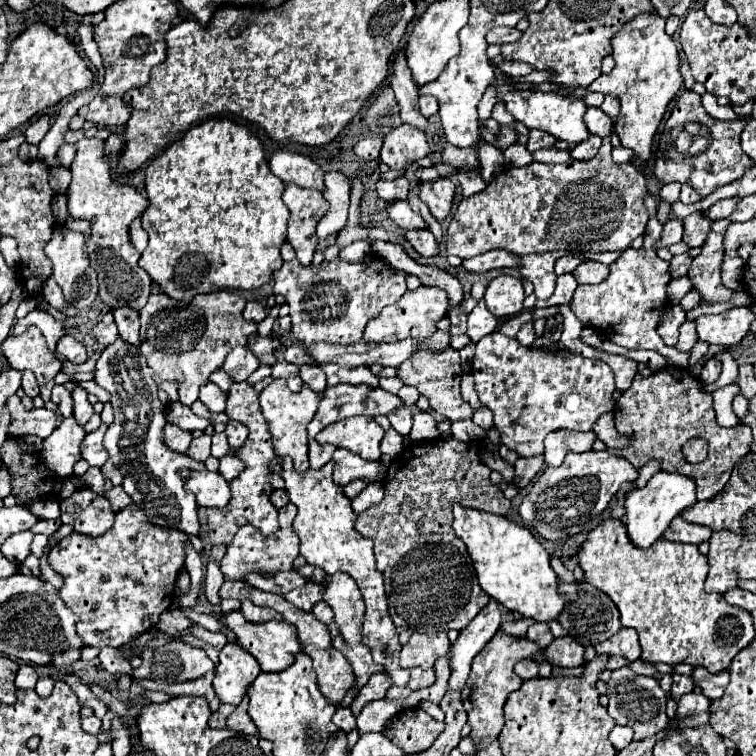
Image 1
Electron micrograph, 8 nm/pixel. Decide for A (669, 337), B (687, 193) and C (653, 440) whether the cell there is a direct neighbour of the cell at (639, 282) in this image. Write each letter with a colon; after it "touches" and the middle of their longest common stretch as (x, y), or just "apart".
A: touches (658, 331)
B: apart
C: touches (677, 367)

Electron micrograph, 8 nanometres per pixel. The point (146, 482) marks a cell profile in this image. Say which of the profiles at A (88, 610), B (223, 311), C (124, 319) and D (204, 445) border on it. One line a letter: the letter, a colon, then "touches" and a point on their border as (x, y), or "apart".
A: touches (157, 524)
B: touches (149, 367)
C: touches (125, 341)
D: touches (193, 458)

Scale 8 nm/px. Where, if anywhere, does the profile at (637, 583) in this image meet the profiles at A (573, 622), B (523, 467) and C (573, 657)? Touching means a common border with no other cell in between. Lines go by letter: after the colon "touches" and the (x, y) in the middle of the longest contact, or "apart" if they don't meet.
A: touches (608, 596)
B: apart
C: apart

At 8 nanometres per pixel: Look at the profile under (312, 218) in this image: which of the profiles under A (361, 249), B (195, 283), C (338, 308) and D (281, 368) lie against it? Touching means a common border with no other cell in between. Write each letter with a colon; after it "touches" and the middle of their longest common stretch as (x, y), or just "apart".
A: apart
B: touches (288, 212)
C: touches (300, 262)
D: apart

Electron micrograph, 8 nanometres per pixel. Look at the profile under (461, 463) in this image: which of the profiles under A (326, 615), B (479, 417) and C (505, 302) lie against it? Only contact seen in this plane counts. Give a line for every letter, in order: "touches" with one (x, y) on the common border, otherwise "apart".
A: apart
B: apart
C: apart

